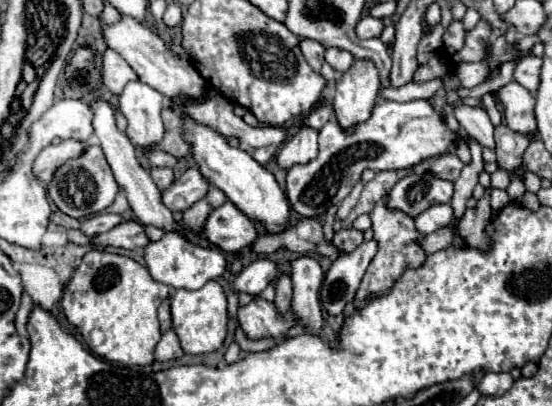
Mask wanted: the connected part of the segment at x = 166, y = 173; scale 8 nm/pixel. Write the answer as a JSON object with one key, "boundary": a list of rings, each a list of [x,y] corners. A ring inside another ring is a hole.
{"boundary":[[[169,167],[149,169],[149,173],[151,173],[151,177],[159,189],[167,189],[173,183],[173,169],[169,169]]]}

